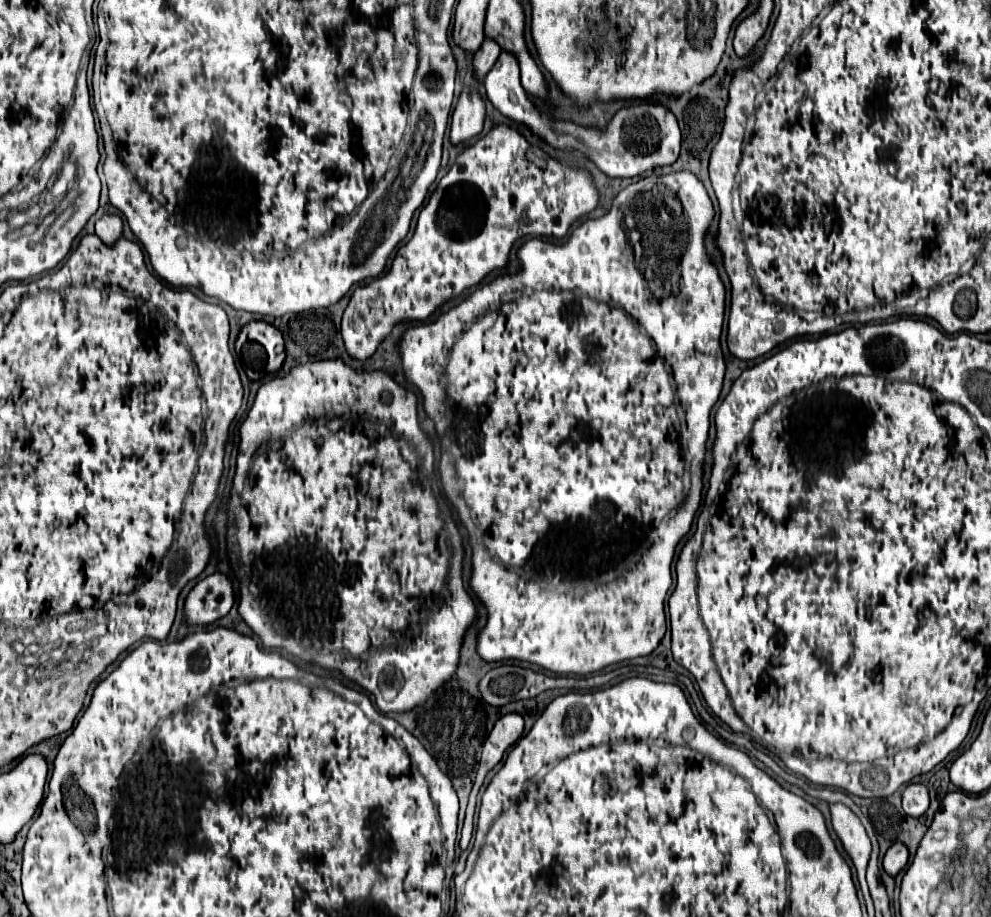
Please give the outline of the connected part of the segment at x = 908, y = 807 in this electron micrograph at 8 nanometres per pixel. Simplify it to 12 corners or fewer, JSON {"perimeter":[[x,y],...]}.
{"perimeter":[[910,783],[902,793],[902,809],[922,817],[930,805],[924,783]]}

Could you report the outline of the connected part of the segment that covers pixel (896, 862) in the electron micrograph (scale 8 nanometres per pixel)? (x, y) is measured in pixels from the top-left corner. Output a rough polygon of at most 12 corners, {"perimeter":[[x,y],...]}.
{"perimeter":[[894,843],[884,855],[884,871],[898,875],[908,863],[904,843]]}

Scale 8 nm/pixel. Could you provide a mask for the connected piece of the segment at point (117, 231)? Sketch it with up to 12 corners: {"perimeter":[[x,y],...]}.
{"perimeter":[[118,215],[96,221],[96,235],[104,245],[114,245],[124,231]]}

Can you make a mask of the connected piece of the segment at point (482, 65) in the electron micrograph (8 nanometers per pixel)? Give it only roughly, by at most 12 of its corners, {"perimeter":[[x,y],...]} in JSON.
{"perimeter":[[484,39],[474,53],[478,79],[494,67],[502,49],[496,41]]}

